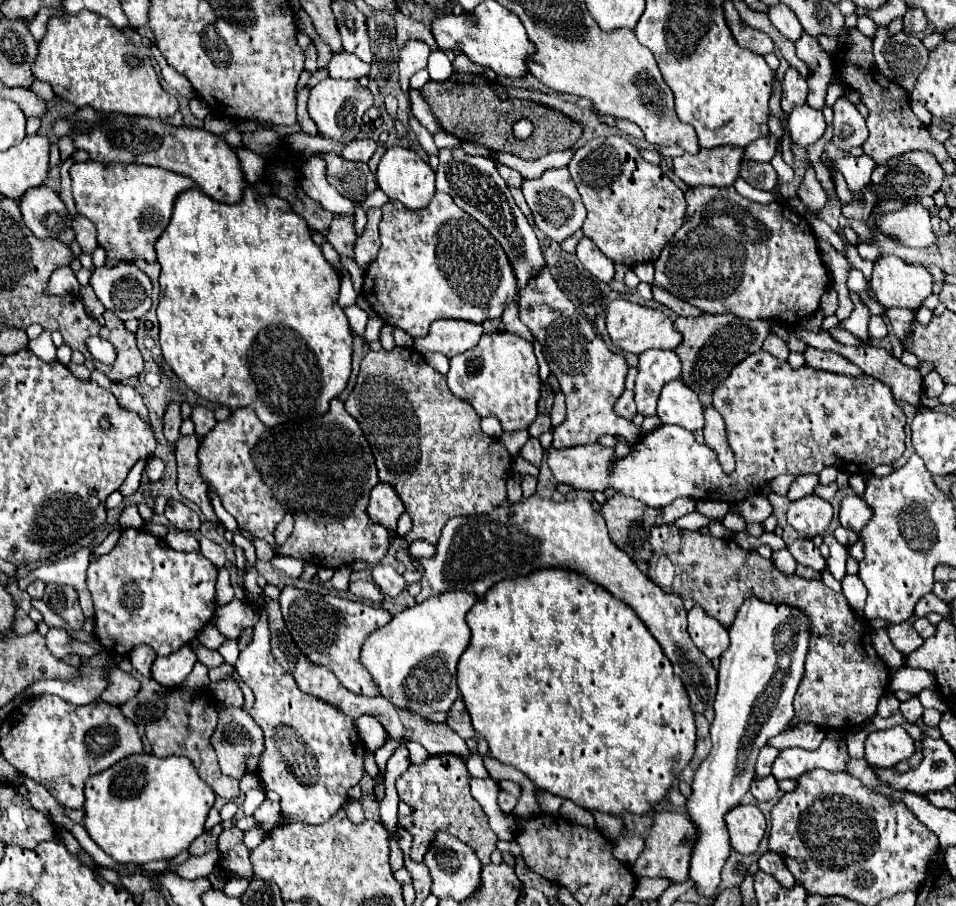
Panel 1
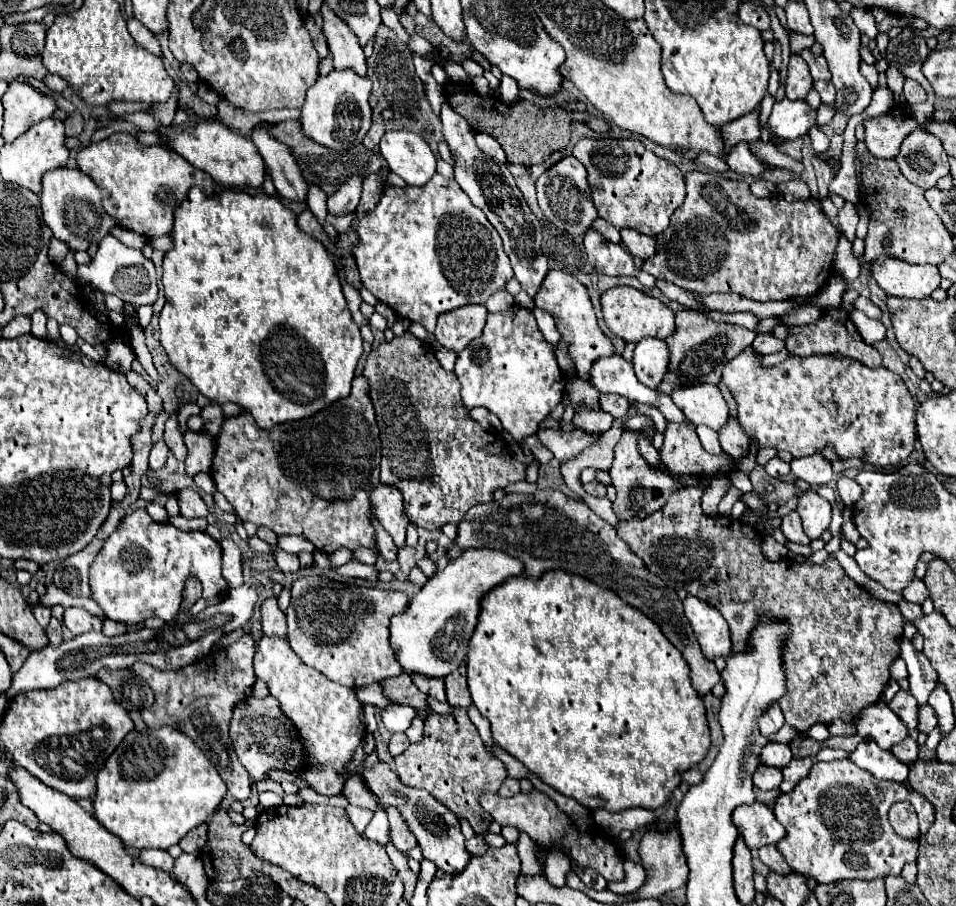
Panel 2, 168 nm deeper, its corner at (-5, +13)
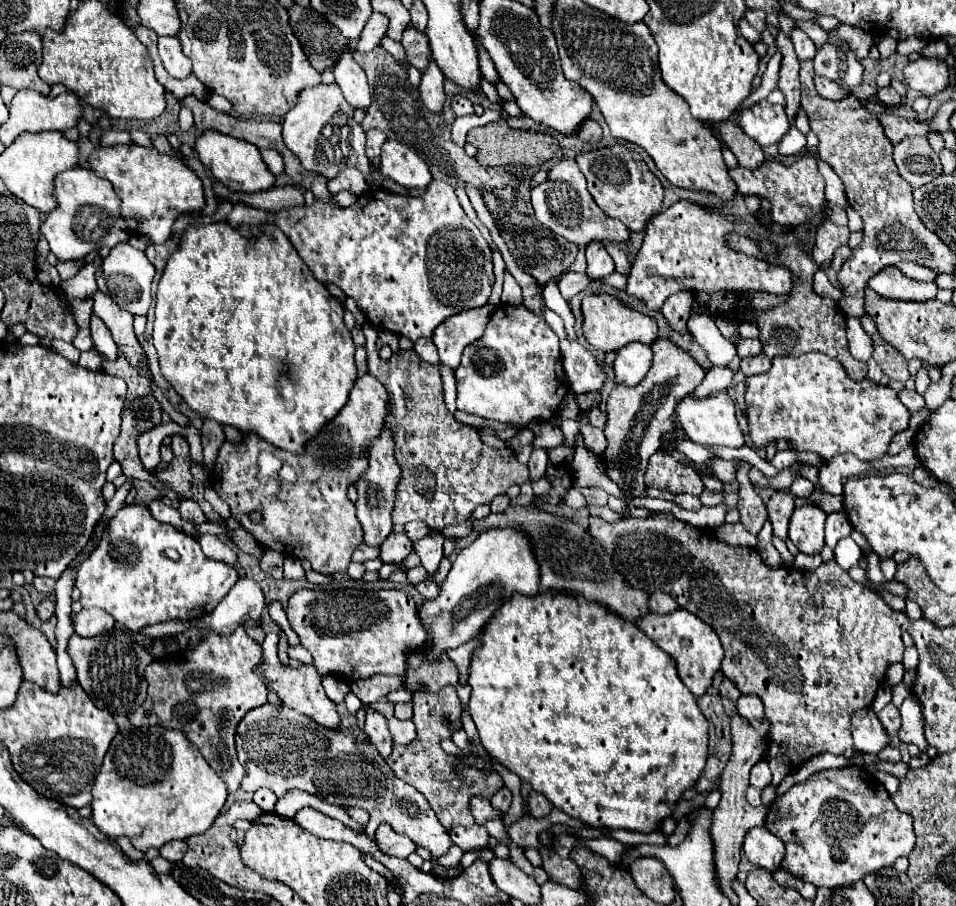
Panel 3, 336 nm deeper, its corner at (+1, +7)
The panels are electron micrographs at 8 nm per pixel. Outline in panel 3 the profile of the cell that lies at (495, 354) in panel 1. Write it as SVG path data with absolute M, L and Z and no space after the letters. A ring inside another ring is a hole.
M500 305L494 311L484 335L464 349L460 367L454 373L458 389L456 407L460 411L478 415L486 421L514 423L516 427L522 427L532 419L552 419L564 395L568 393L564 369L560 365L560 349L556 333L548 327L548 323L542 317L534 315L526 307L516 305Z

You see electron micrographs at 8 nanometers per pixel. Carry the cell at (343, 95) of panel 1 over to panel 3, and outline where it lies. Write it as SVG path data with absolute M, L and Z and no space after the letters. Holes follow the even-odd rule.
M320 83L316 87L304 89L298 99L300 101L294 105L294 109L290 109L284 117L282 137L286 147L300 159L302 167L326 179L336 177L336 173L340 173L346 167L356 167L366 177L370 177L370 161L364 153L364 131L354 121L354 109L340 93L340 87Z

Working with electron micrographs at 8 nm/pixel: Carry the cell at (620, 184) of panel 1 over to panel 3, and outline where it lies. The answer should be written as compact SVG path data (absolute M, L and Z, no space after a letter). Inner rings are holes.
M612 145L612 147L600 147L596 151L588 151L588 153L578 153L576 155L576 163L580 167L580 171L584 173L586 181L588 181L588 191L592 193L594 201L598 203L598 207L614 219L620 219L628 229L632 231L640 231L646 221L654 215L660 213L660 205L662 205L662 197L664 197L664 187L658 181L658 177L646 167L646 163L642 161L642 157L638 157L636 151L624 147L624 145Z

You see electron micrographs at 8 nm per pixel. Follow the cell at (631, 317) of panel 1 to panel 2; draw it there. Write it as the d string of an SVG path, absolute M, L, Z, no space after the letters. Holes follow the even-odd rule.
M614 287L606 291L602 295L602 315L610 331L622 337L626 343L638 343L648 335L658 339L668 339L670 335L674 335L674 329L676 329L674 313L660 299L650 297L644 291L634 287Z

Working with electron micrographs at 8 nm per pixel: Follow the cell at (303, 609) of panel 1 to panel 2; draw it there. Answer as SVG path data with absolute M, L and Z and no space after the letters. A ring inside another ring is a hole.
M326 575L300 577L292 583L292 599L286 609L290 647L304 663L318 669L328 679L334 679L336 683L340 683L344 687L360 689L360 687L380 683L382 679L388 679L388 677L398 677L402 673L402 669L396 663L394 653L388 645L388 637L390 637L388 625L390 625L392 615L402 613L406 609L408 601L410 599L402 591L356 587L356 585L328 579Z

